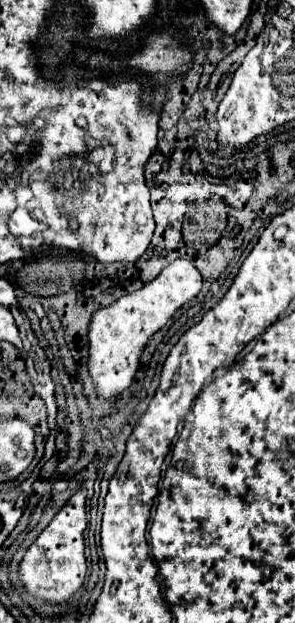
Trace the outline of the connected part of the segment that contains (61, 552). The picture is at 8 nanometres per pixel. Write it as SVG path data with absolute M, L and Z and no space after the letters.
M85 489L77 491L71 501L55 515L49 527L37 537L37 541L27 549L25 559L21 563L19 579L33 597L45 601L67 601L83 585L87 575L83 543L83 529L87 527L86 499Z

